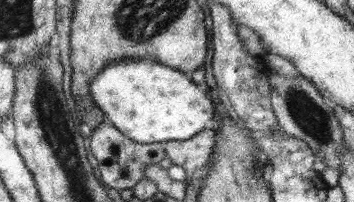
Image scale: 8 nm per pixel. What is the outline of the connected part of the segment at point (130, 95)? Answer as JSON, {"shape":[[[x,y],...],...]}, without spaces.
{"shape":[[[130,59],[106,66],[91,84],[94,103],[100,107],[111,125],[130,140],[140,143],[185,141],[196,137],[206,128],[206,122],[214,118],[214,104],[198,86],[188,80],[177,68],[168,68],[148,59]]]}

